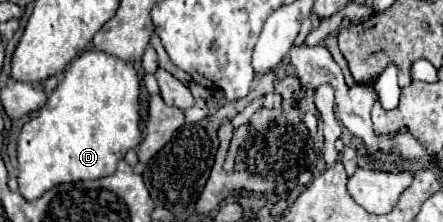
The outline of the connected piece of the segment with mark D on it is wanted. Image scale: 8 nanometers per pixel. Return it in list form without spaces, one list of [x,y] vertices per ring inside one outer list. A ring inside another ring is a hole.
[[[102,50],[82,52],[64,70],[64,80],[38,110],[38,114],[28,120],[18,138],[18,192],[26,200],[40,198],[46,190],[78,180],[96,180],[110,176],[124,154],[142,142],[140,130],[140,76],[132,62],[120,60]]]

